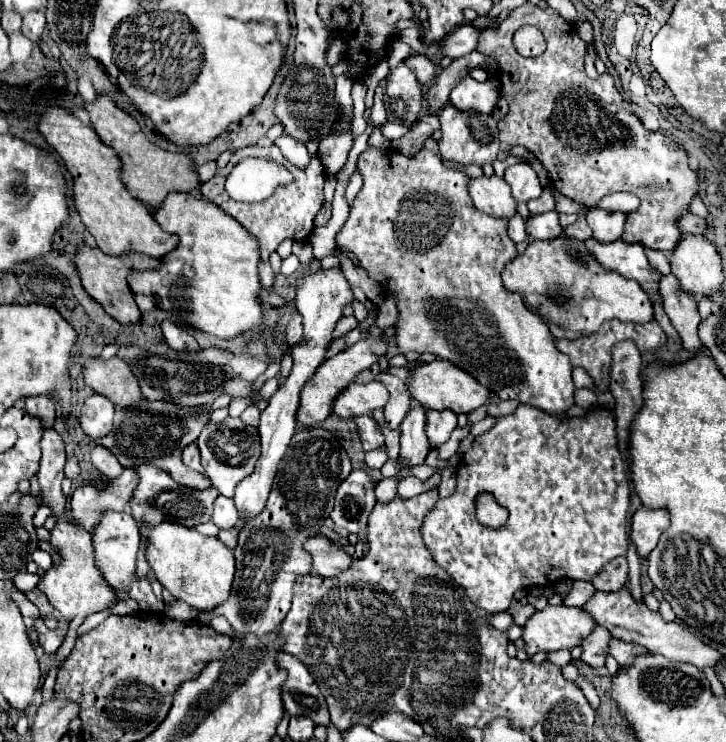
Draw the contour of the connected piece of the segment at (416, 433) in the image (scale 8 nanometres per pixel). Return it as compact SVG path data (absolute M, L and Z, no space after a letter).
M411 404L411 410L401 424L401 452L399 452L399 458L401 458L405 468L421 466L425 462L429 450L431 450L429 440L423 432L425 412L427 412L425 408L415 408L415 404Z

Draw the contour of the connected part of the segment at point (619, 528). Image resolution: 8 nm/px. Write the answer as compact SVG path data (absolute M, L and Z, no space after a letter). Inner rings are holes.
M519 404L517 410L513 414L507 416L499 416L495 426L491 430L487 430L485 434L477 436L475 442L471 444L471 448L463 454L461 464L457 468L457 486L453 490L451 496L437 500L437 504L431 508L431 512L425 516L423 526L421 526L421 534L423 534L423 542L427 546L427 550L431 552L433 560L451 576L451 580L455 580L459 586L465 588L469 600L487 610L487 612L505 612L509 608L511 596L515 590L521 588L535 588L535 586L549 586L561 578L569 578L569 580L591 580L591 576L595 576L599 572L599 568L603 568L603 564L611 562L617 556L625 556L629 542L627 542L627 534L629 534L629 498L631 498L631 484L627 480L627 474L623 474L623 456L617 448L617 434L615 434L615 416L609 410L603 408L595 408L589 410L583 418L569 418L569 420L557 420L555 416L527 406L527 404ZM489 492L493 494L495 502L503 508L507 508L509 518L505 522L505 526L501 528L487 528L483 526L477 516L475 516L475 500L479 494Z

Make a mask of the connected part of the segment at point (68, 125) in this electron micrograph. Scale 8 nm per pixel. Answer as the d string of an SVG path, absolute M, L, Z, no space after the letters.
M51 106L39 118L37 128L45 136L47 144L63 158L67 172L73 176L75 210L105 254L121 256L133 250L161 258L175 248L175 236L163 232L159 224L155 224L151 210L123 188L123 182L119 180L119 158L95 136L91 126L83 124L67 110Z

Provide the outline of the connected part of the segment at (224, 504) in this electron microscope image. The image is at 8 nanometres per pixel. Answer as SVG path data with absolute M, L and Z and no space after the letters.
M219 496L215 500L215 512L213 512L213 522L227 530L227 528L235 528L235 524L239 522L239 512L235 508L235 502L233 498L227 498L227 496Z

